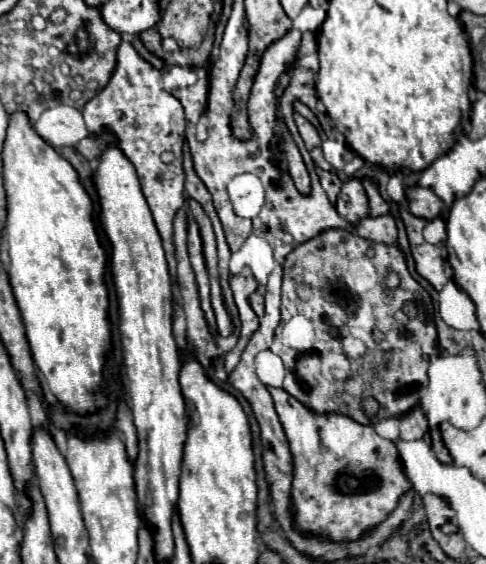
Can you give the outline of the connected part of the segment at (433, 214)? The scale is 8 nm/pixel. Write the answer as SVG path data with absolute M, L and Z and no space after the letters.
M422 186L408 188L406 198L408 198L410 212L418 218L424 218L424 220L438 218L442 214L442 210L446 208L446 204L432 190L422 188Z

